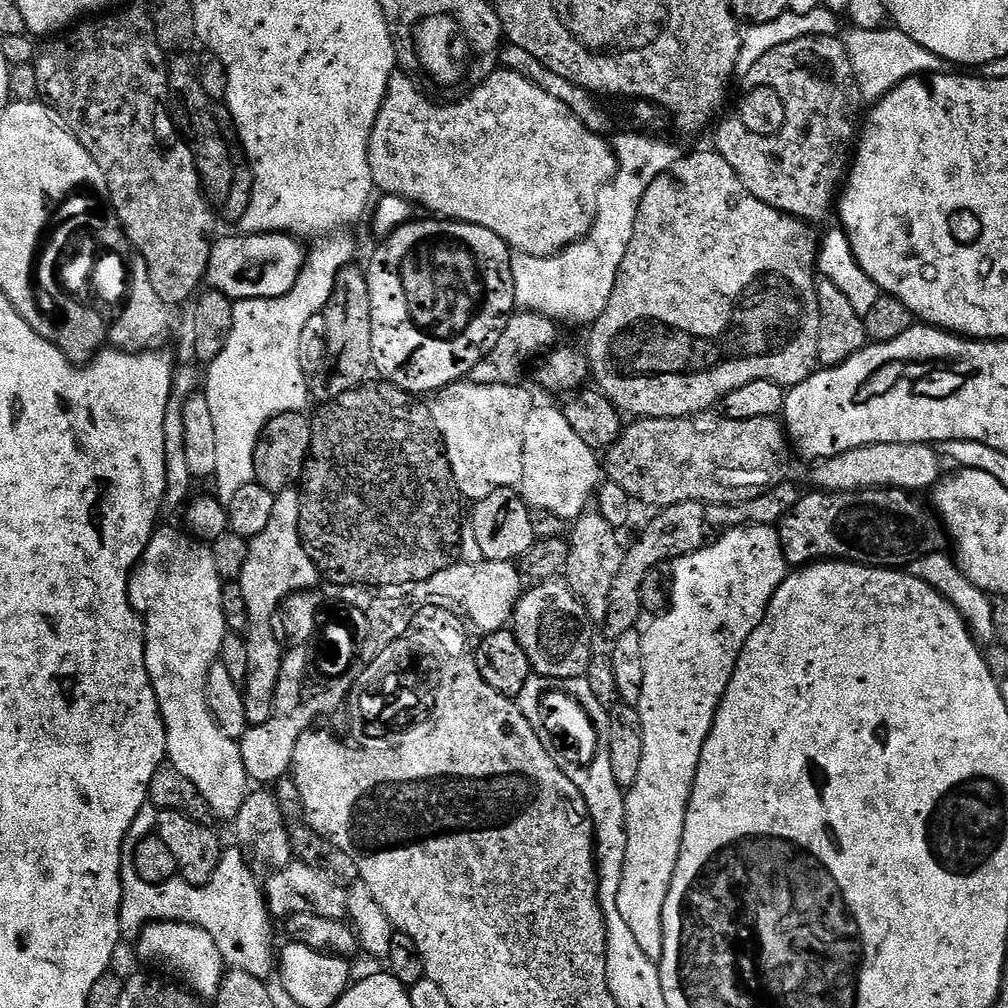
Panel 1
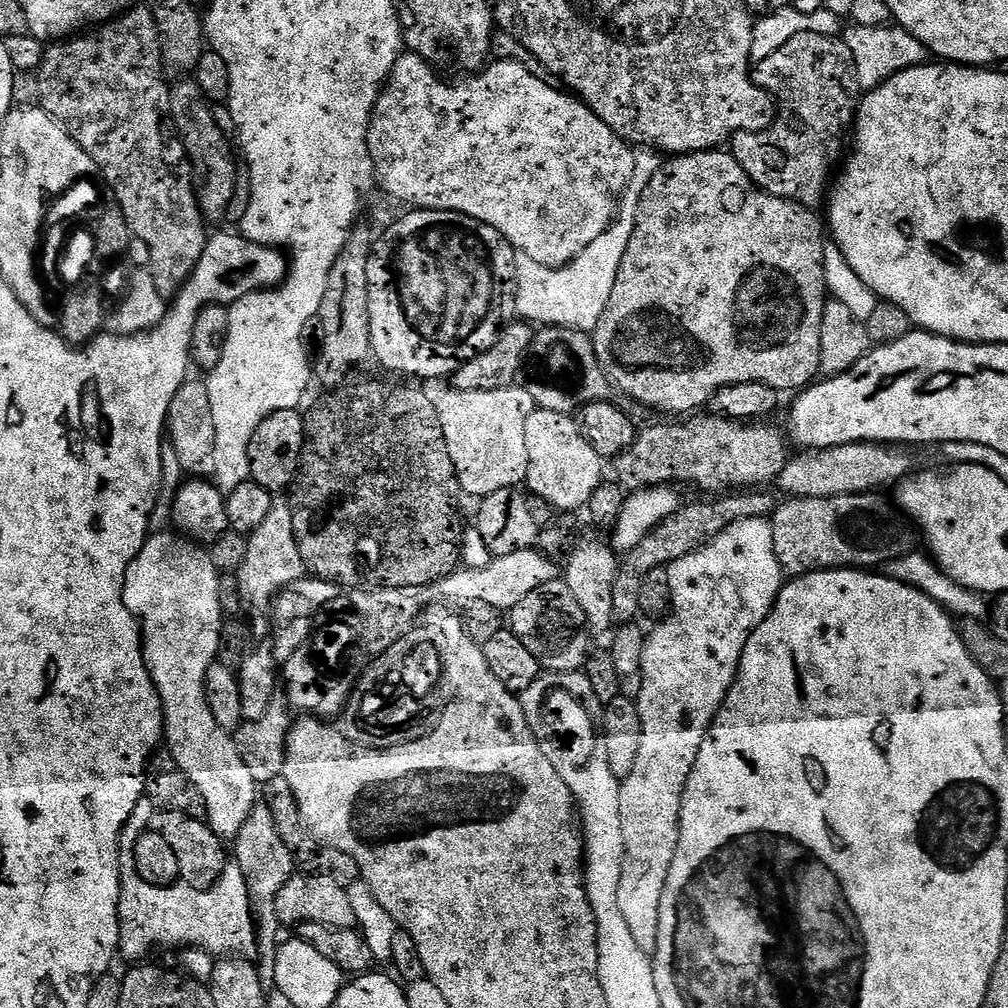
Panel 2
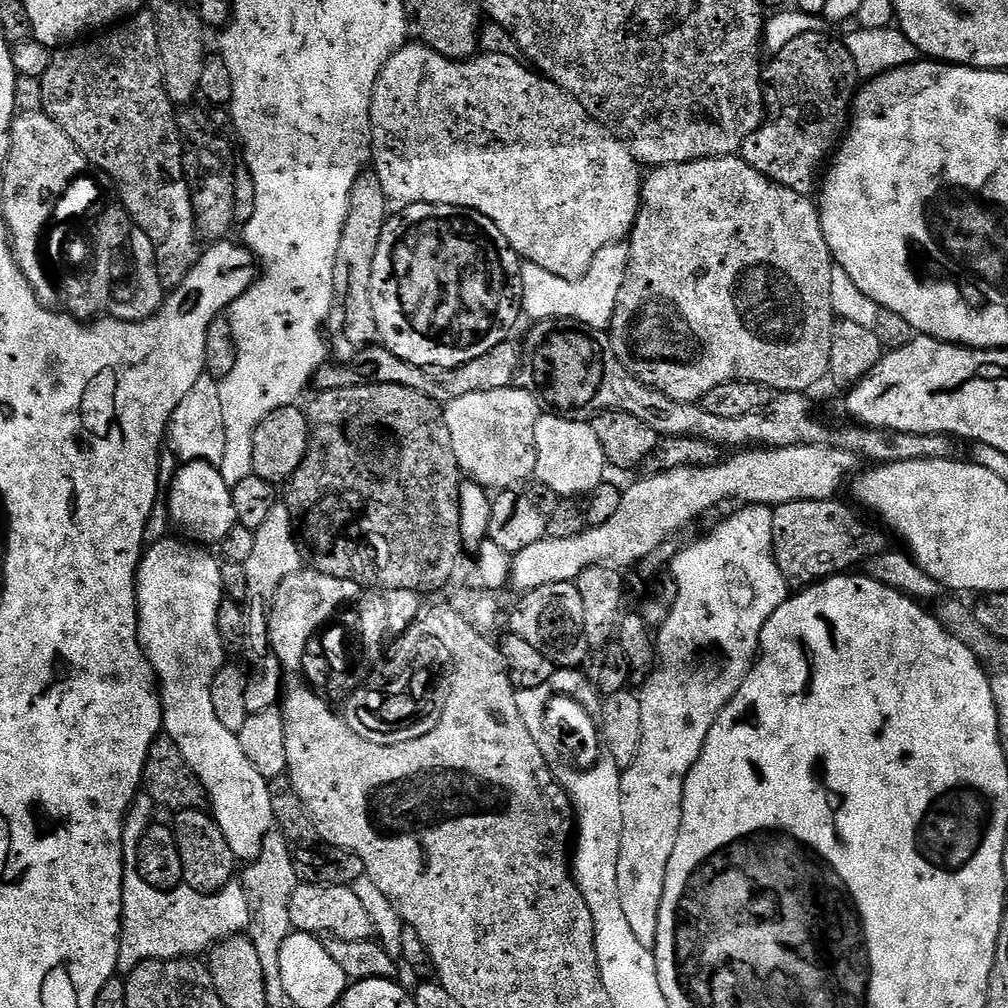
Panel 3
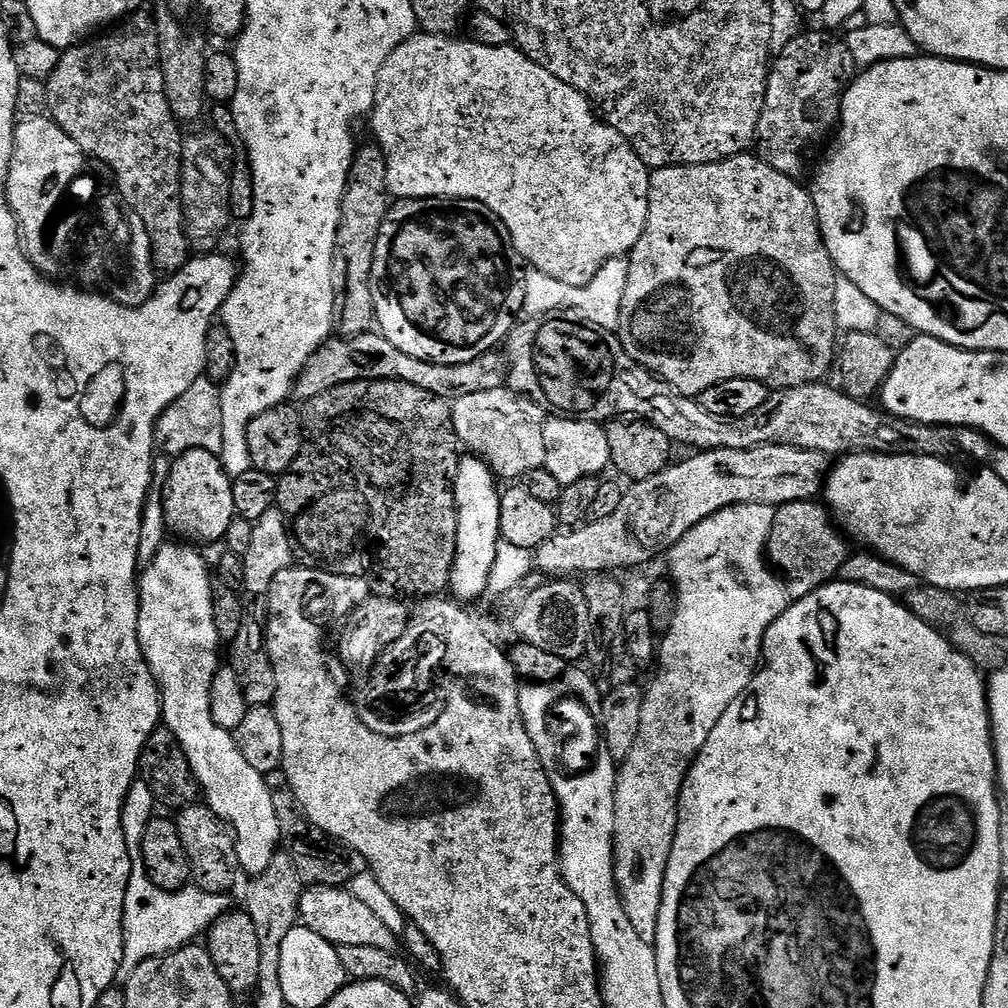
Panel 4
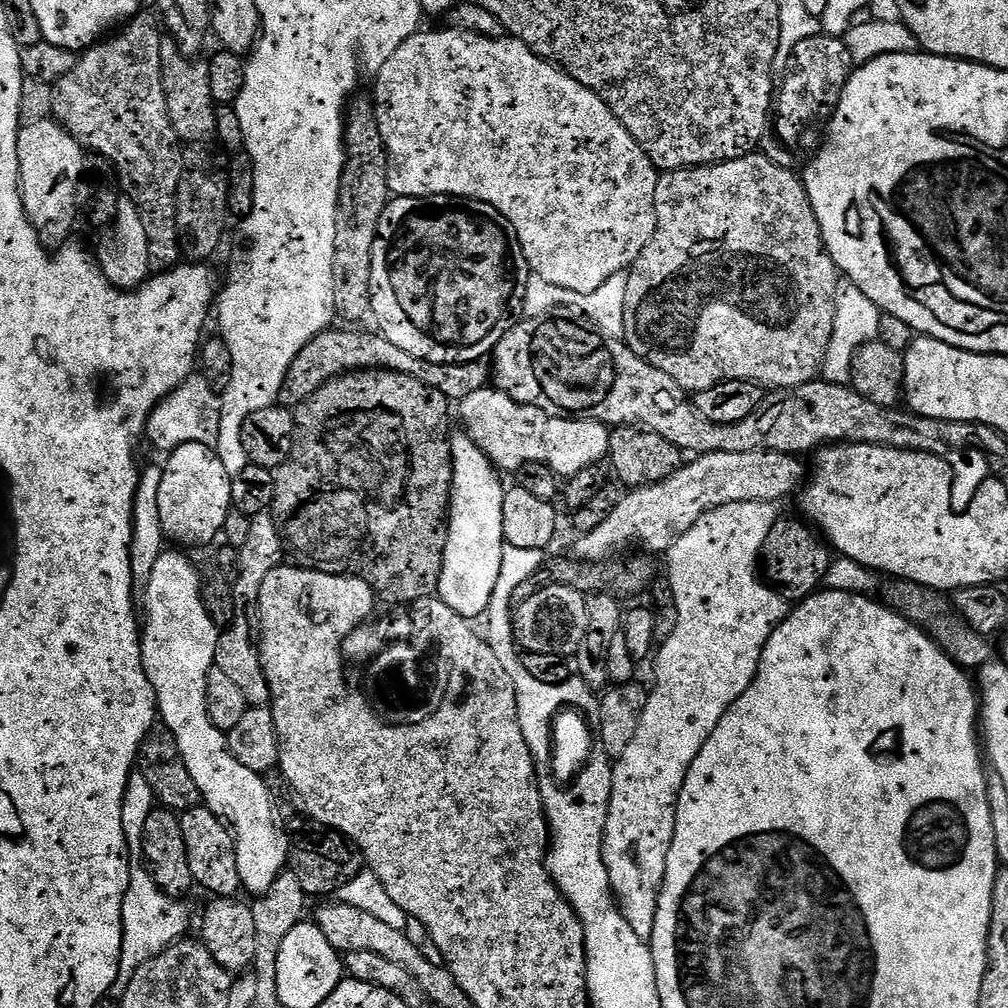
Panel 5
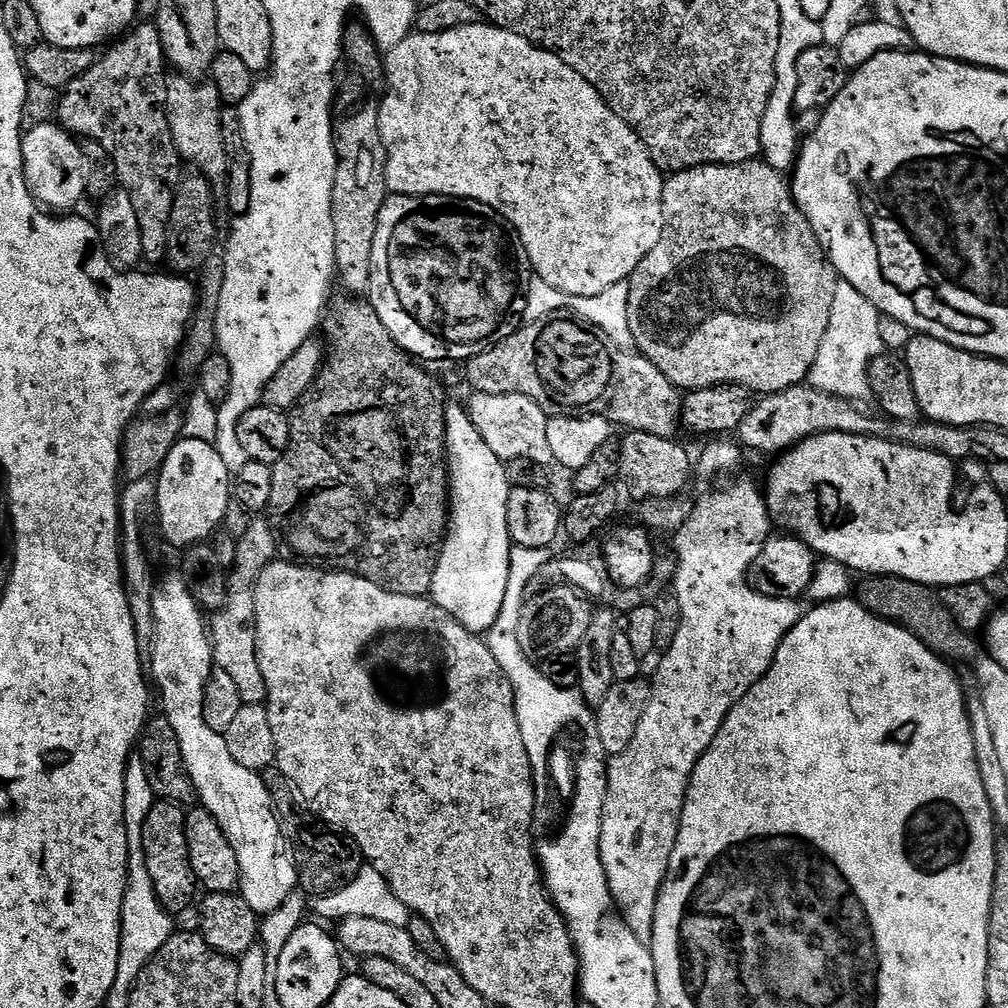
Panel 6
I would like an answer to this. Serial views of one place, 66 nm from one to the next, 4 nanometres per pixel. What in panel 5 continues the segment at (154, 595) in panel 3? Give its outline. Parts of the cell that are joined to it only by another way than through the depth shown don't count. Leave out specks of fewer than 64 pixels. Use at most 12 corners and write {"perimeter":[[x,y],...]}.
{"perimeter":[[162,553],[142,593],[142,662],[243,891],[289,867],[263,775],[206,710],[221,633],[198,568]]}

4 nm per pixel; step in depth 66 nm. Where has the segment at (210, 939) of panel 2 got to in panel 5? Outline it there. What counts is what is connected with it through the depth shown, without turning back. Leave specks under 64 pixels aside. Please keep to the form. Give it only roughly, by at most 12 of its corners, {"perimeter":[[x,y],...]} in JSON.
{"perimeter":[[138,770],[122,798],[130,886],[111,995],[150,958],[189,935],[185,901],[144,863],[142,830],[157,804]]}

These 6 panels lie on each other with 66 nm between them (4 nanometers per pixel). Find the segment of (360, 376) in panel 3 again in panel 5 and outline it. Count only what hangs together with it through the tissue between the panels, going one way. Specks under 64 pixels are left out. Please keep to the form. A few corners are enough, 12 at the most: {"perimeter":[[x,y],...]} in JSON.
{"perimeter":[[329,326],[282,382],[299,408],[347,372],[401,372],[449,402],[489,387],[487,359],[435,364],[387,335]]}

